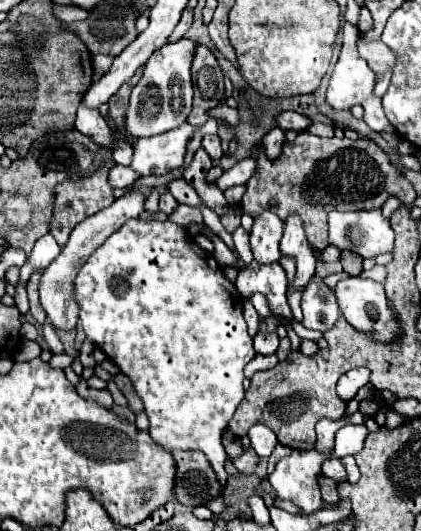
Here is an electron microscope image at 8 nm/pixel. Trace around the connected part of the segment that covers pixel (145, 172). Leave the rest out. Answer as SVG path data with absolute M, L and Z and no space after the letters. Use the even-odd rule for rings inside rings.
M185 122L171 132L137 140L131 168L141 176L159 176L181 168L193 134L195 126Z

